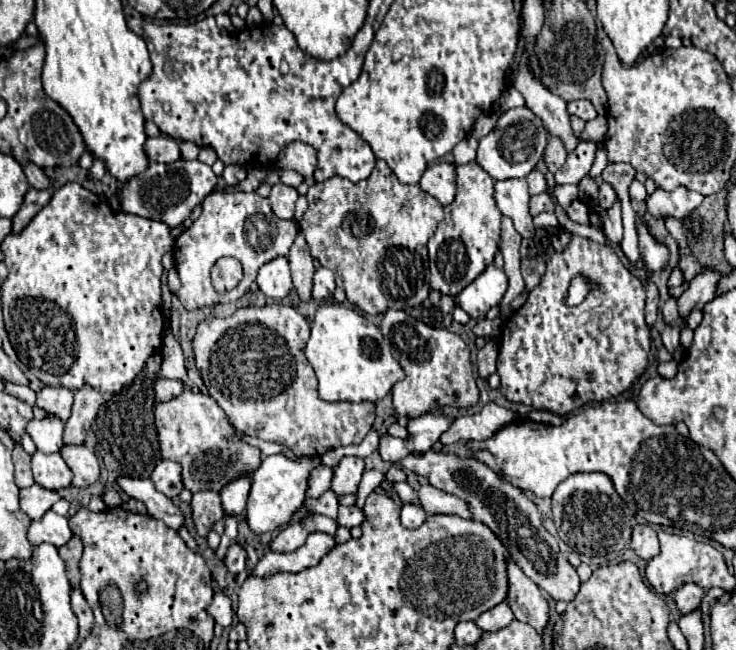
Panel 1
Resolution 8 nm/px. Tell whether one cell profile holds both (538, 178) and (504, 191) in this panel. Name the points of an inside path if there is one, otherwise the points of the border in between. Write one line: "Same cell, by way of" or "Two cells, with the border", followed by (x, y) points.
Two cells, with the border (526, 178), (528, 184), (528, 191), (532, 197)

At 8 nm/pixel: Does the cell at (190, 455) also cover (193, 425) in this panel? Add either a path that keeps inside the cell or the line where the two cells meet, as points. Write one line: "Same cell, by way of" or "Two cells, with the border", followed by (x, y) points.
Same cell, by way of (192, 440)

